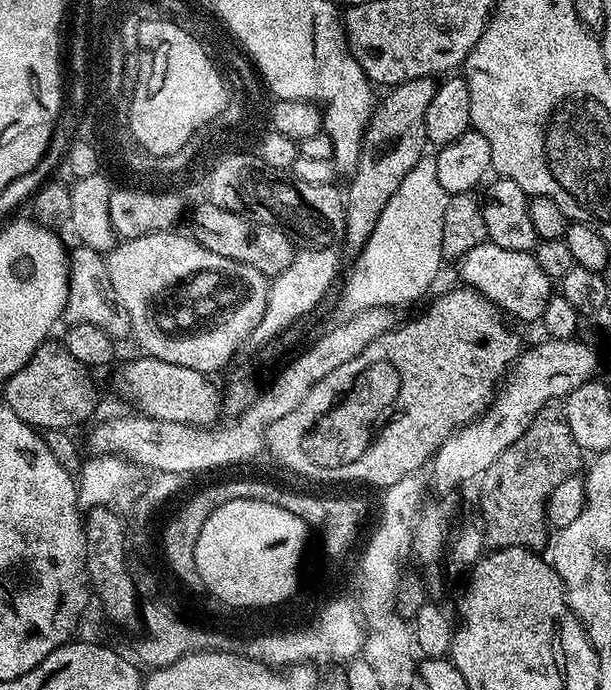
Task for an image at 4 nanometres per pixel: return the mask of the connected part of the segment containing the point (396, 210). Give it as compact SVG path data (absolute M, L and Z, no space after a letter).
M425 154L416 163L414 170L402 178L402 186L394 190L390 202L386 202L386 210L378 218L370 238L363 248L359 249L356 265L344 284L345 313L364 312L367 308L392 308L396 304L408 304L416 300L436 280L440 272L440 260L444 256L442 250L442 226L446 218L446 206L450 193L444 189L438 178L435 159Z

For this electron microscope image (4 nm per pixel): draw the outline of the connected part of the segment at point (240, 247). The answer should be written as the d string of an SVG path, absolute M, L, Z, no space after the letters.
M208 203L206 207L199 208L194 212L193 217L196 220L196 225L193 226L193 235L199 244L222 254L226 258L234 258L236 262L246 262L250 266L254 266L256 270L262 270L264 275L269 278L279 276L280 272L286 270L286 266L290 266L292 259L298 255L298 248L292 245L293 237L283 227L274 224L260 224L257 220L248 219L242 214L230 210L217 213L216 208L210 207Z

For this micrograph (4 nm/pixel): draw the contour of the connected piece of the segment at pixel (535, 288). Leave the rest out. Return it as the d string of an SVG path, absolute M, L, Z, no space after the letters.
M485 242L474 246L470 251L459 257L460 276L465 285L481 292L485 298L494 303L510 316L517 316L520 320L539 321L548 308L548 301L554 295L554 282L538 266L532 252L506 250L506 246L498 246Z

